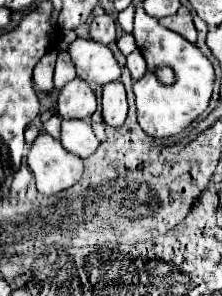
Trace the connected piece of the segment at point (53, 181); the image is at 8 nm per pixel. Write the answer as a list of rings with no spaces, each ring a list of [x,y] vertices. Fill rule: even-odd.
[[[41,132],[33,142],[29,156],[29,168],[35,176],[37,190],[43,196],[59,194],[77,184],[83,174],[83,162],[75,154],[67,152],[59,140]]]

